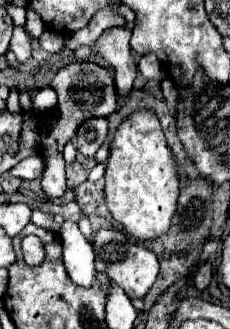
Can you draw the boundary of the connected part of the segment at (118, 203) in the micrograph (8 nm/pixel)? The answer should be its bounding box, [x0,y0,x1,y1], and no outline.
[105,109,181,241]

